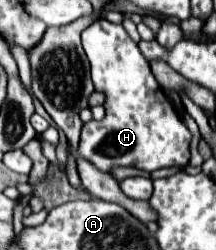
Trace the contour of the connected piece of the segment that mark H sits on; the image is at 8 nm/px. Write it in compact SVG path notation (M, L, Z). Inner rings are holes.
M101 18L101 20L93 22L87 30L83 30L81 40L83 40L85 54L91 62L91 78L93 78L95 90L105 92L107 100L103 104L105 118L99 122L83 124L77 154L81 158L85 158L87 162L91 162L101 172L111 172L115 166L135 166L135 168L141 168L147 172L153 172L157 168L167 168L167 166L185 168L189 164L189 156L191 156L189 154L191 132L187 130L187 126L181 122L181 118L173 110L163 88L157 84L157 80L149 68L149 62L143 58L137 44L133 40L129 40L129 34L125 32L125 28L121 24L111 24L109 20Z

